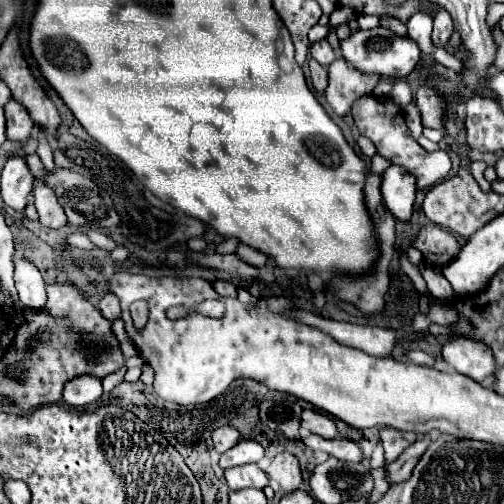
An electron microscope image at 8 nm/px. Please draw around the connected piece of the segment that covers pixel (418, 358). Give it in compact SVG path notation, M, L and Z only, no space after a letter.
M411 350L406 355L407 358L415 364L426 365L430 367L434 366L435 364L435 359L431 355L421 350Z

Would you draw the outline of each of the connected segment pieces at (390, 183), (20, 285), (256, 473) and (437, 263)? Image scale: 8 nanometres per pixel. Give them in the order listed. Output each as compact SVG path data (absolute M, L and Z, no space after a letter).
M392 166L382 174L382 178L382 196L386 206L398 220L410 222L416 200L416 176L402 166Z
M20 256L14 258L14 266L16 266L14 282L22 306L28 306L32 310L42 310L42 306L46 304L46 288L40 270L30 260Z
M244 464L230 470L224 470L226 482L230 490L244 490L244 488L260 488L268 486L268 476L258 468L258 464Z
M430 224L420 230L418 238L414 240L414 248L422 252L428 264L432 264L434 268L442 268L458 254L460 244L448 230L436 224Z

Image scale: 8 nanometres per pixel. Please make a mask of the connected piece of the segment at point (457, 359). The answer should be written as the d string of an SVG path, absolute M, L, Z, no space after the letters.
M456 338L456 340L448 342L442 348L442 356L460 374L470 376L478 382L482 382L486 376L494 374L498 368L492 350L486 344L482 344L478 340L470 340L470 338Z

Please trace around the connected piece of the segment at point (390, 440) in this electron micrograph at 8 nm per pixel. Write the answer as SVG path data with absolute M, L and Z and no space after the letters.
M384 428L380 432L380 440L386 452L386 464L394 462L418 436L414 432L402 432L402 430L394 430L394 428Z

